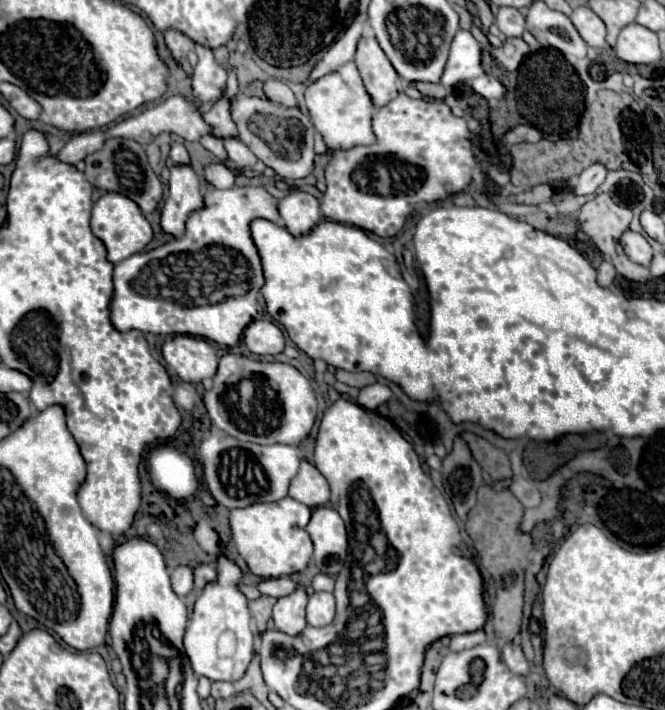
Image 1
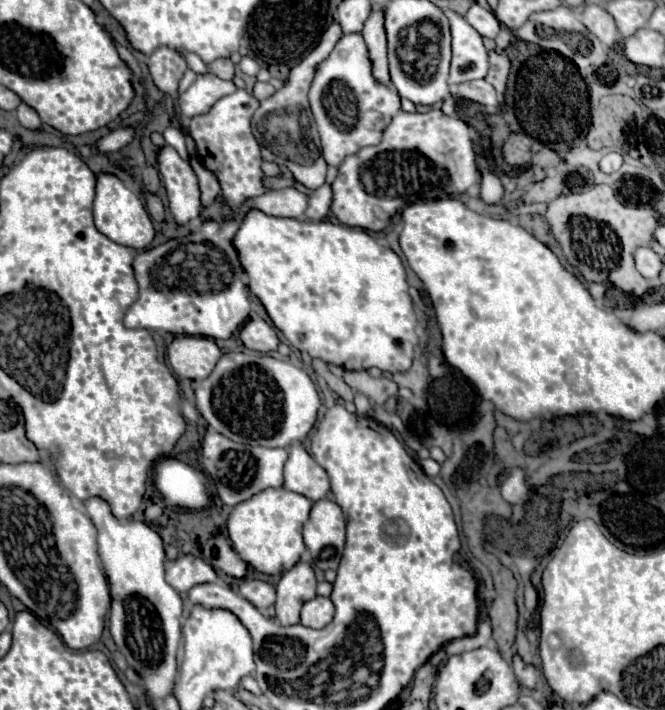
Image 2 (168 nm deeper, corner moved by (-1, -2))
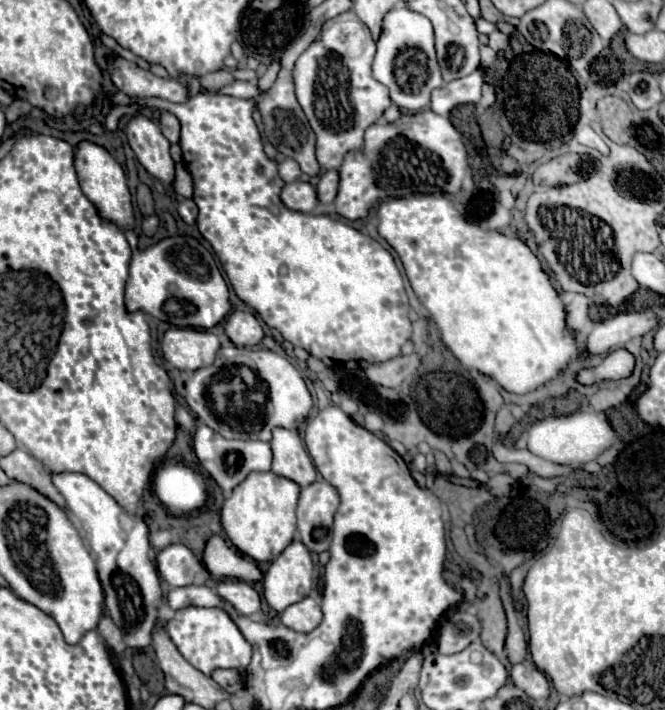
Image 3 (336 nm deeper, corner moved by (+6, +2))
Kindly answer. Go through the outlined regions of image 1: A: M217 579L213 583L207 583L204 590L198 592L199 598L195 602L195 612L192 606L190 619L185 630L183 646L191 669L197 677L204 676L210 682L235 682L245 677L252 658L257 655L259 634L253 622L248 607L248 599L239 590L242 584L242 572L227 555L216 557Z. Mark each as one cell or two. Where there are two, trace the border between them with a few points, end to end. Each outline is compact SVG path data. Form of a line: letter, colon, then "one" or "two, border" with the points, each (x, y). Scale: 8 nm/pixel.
A: one

